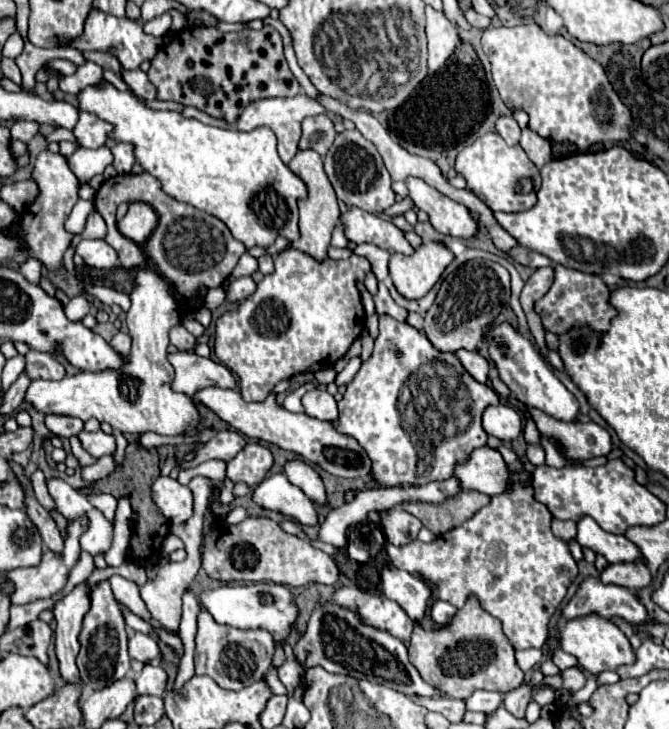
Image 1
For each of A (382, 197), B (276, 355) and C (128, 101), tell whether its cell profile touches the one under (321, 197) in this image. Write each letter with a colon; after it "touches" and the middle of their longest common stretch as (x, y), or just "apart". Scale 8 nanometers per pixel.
A: touches (328, 179)
B: touches (309, 254)
C: touches (300, 199)

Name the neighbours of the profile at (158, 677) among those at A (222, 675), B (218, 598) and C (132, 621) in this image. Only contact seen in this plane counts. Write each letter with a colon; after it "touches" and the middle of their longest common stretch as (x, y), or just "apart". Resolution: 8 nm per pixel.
A: apart
B: apart
C: apart

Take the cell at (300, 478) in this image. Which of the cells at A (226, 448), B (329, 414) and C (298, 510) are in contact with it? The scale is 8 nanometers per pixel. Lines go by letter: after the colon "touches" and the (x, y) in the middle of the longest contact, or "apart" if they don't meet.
A: apart
B: apart
C: touches (297, 486)

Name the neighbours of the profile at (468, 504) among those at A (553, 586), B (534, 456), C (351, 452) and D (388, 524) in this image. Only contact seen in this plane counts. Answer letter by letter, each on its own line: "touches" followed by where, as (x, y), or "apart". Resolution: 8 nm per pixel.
A: touches (465, 520)
B: apart
C: apart
D: touches (412, 514)

